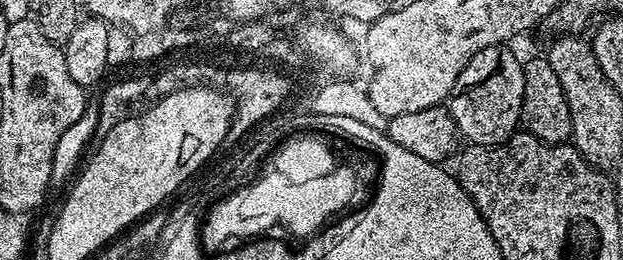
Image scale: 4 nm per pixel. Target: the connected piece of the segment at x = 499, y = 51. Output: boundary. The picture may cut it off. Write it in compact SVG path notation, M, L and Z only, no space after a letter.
M496 44L479 50L467 62L459 74L453 91L447 101L458 133L471 144L501 144L521 124L523 106L523 67L522 57L512 52L512 47Z

